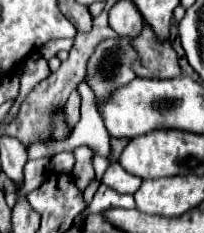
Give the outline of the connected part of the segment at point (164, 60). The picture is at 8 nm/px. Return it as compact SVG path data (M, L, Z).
M143 27L141 35L133 39L133 47L137 49L141 61L135 65L135 73L139 77L149 79L173 79L181 75L179 57L169 41L157 41L157 35Z

